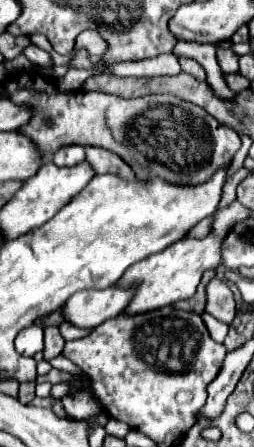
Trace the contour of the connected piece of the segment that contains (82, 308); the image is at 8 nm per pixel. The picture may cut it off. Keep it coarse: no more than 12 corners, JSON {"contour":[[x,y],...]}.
{"contour":[[136,286],[80,290],[64,320],[96,328],[122,314]]}

